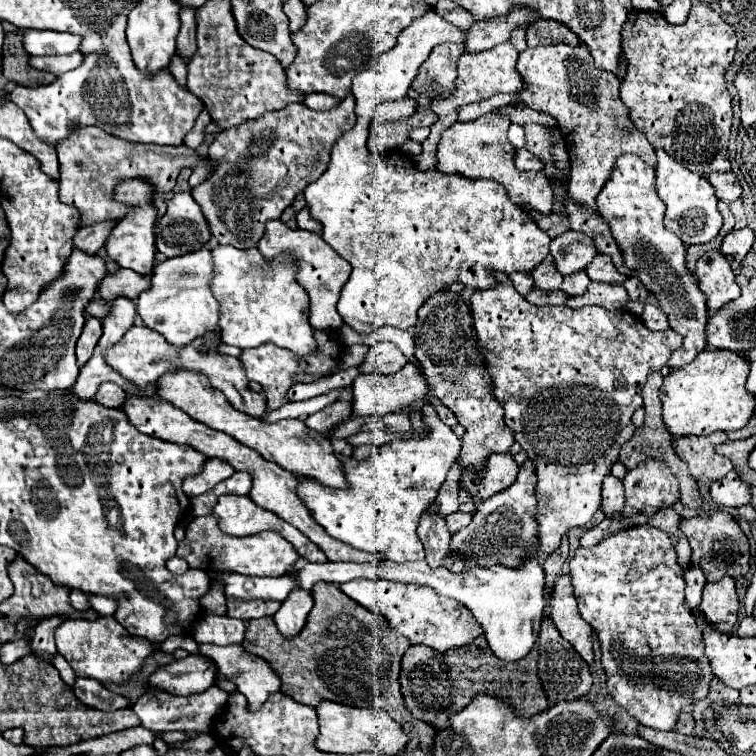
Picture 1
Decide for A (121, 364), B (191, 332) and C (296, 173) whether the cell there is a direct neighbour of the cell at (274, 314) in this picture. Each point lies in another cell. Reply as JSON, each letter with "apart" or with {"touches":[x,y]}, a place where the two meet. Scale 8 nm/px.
{"A":{"touches":[221,334]},"B":{"touches":[211,291]},"C":{"touches":[236,246]}}

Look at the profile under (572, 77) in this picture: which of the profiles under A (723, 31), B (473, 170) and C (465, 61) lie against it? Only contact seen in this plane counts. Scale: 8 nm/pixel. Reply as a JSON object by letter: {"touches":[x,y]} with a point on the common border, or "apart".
{"A":{"touches":[632,119]},"B":{"touches":[475,118]},"C":{"touches":[497,93]}}

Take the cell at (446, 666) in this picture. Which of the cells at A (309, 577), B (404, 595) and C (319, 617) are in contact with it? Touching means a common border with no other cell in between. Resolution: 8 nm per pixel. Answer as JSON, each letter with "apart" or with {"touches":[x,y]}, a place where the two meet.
{"A":{"touches":[504,659]},"B":{"touches":[449,647]},"C":{"touches":[404,698]}}

